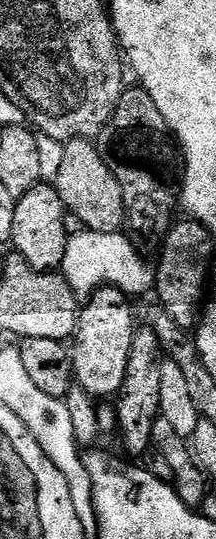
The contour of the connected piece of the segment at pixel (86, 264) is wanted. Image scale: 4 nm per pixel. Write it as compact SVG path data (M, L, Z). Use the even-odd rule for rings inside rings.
M83 229L82 234L71 233L66 239L66 251L62 257L60 273L73 288L75 295L89 296L102 286L116 286L131 296L146 294L155 289L156 274L146 267L138 250L125 238L125 233L98 234Z

